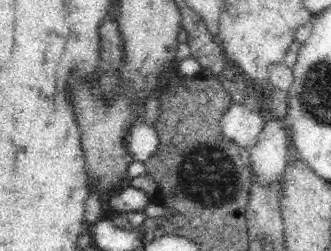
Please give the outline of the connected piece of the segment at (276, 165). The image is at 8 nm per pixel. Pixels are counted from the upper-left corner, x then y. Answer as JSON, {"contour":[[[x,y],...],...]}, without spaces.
{"contour":[[[275,117],[265,122],[257,143],[249,148],[251,172],[261,184],[270,184],[283,176],[290,145],[284,121]]]}

